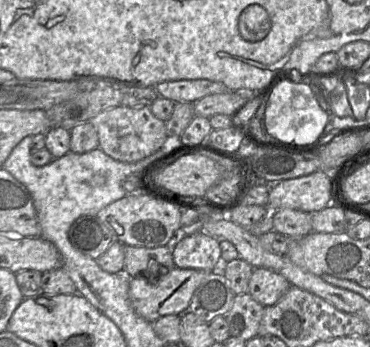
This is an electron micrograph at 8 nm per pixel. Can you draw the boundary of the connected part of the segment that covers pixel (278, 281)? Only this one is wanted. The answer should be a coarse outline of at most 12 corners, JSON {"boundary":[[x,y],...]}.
{"boundary":[[254,268],[248,293],[268,307],[291,287],[282,275]]}

